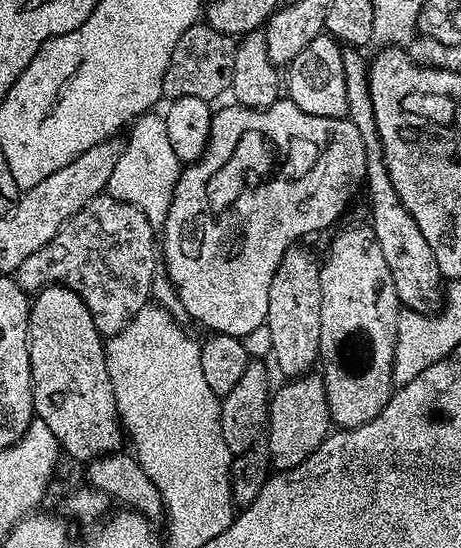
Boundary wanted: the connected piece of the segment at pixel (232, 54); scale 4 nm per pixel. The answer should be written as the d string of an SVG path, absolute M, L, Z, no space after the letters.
M199 22L188 26L184 34L180 34L180 42L170 49L168 66L162 70L161 95L170 100L180 98L204 98L211 102L217 96L229 93L232 89L232 78L239 71L238 48L235 37L224 34L220 30L212 30L212 26Z

